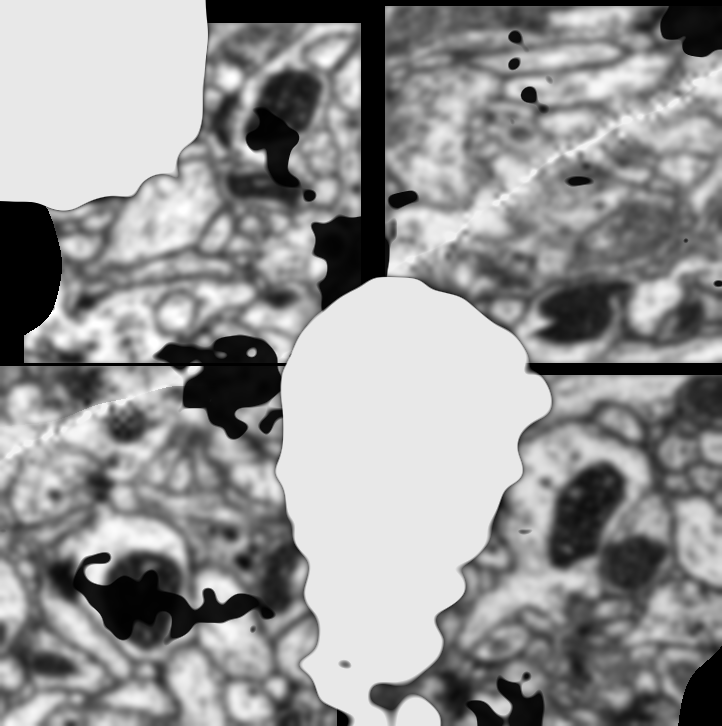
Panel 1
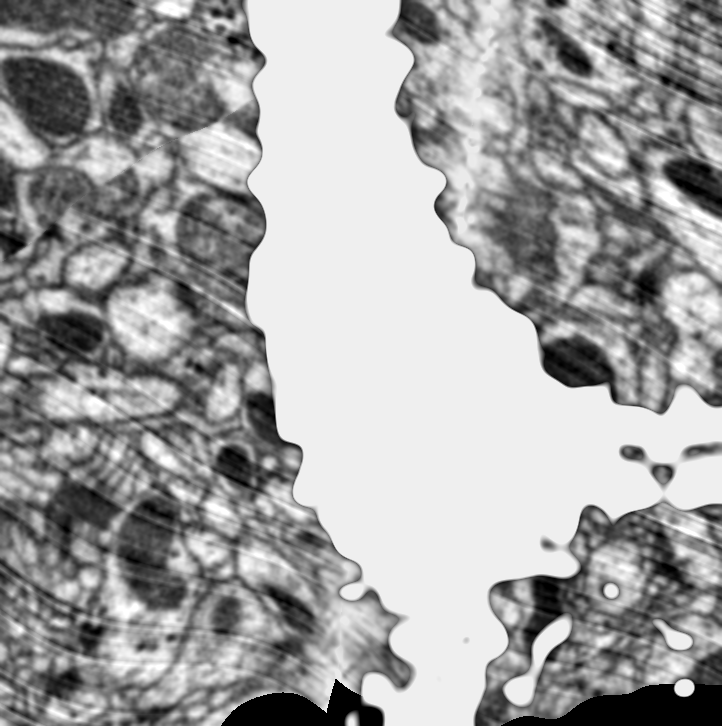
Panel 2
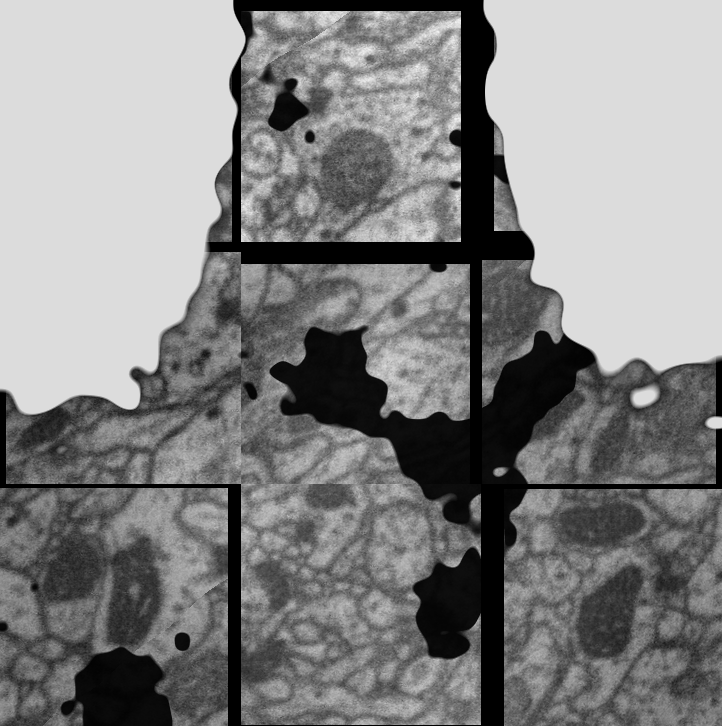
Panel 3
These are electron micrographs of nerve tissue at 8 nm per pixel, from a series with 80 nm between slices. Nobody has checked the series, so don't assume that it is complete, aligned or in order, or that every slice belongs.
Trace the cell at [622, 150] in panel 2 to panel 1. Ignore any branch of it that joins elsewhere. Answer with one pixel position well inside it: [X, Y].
[211, 243]

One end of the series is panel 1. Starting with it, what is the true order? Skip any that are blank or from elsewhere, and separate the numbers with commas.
1, 3, 2

